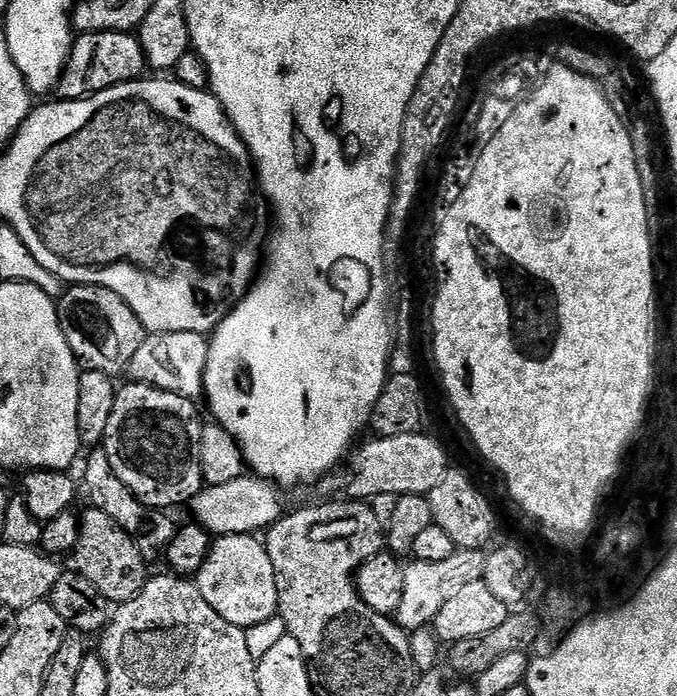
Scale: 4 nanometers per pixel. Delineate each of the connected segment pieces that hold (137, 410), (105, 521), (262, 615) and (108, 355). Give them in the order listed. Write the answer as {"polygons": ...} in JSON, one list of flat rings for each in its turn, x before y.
{"polygons":[[[128,382,125,388,123,385,116,393,112,422,118,428,120,424,120,437,117,438,116,445,110,448,112,465,118,478,126,482,128,489,147,508,173,510,179,504,187,505,206,486,202,474,202,430,205,421,200,420,196,406,185,396,167,392,152,384]],[[88,506,80,516,80,537,74,559,75,571,90,578,90,582,94,582,94,586,98,586,98,590,102,590,102,594,106,594,106,598,116,606,133,600,150,579,149,561,140,553,135,538,110,514,95,506]],[[252,534,217,536,202,570,194,577,196,589,226,622,249,629,277,615,278,582,274,578,274,562,264,549,264,540]],[[74,284,64,292,58,300,60,313,60,325,66,334,66,342,70,350,76,355,81,365,97,372,109,374,123,373,129,362,138,354,138,346,142,346,146,329,142,321,130,310,130,306,118,294,114,294,109,288,100,288,97,284]]]}

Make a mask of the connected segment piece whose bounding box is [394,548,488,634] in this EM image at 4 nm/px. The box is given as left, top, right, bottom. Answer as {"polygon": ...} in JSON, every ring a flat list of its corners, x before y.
{"polygon":[[462,548,442,562,426,562,419,558,413,560,413,564,409,563,404,569,406,586,402,606,398,606,394,617,396,623,409,634,418,631,420,627,431,625,442,606,446,606,446,602,455,598,465,586,483,580,488,557,479,548]]}

